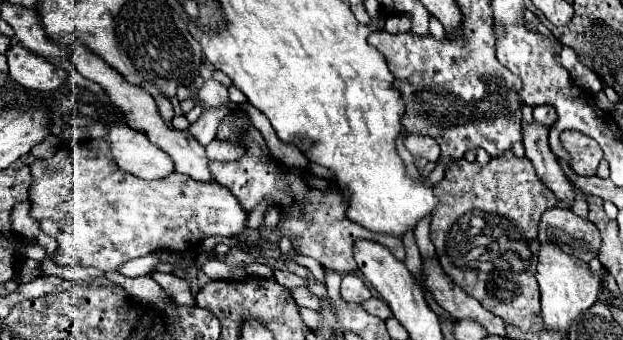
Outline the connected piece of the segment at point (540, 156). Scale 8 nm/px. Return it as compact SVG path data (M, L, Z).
M538 123L524 127L524 147L526 147L526 157L532 161L542 183L554 191L558 201L566 201L572 205L574 191L572 191L568 179L564 177L564 173L556 161L556 155L548 147L548 129Z

